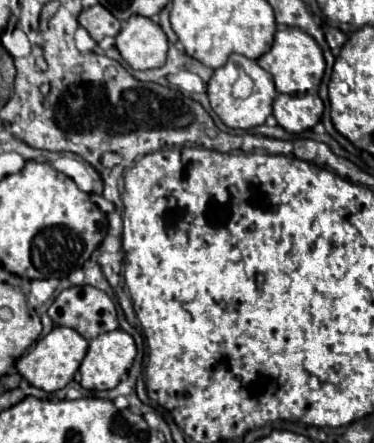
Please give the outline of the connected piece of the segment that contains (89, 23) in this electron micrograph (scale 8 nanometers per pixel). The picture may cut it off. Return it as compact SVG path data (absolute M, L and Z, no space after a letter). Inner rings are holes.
M94 5L94 7L88 7L80 13L78 17L78 23L90 33L90 37L94 41L102 41L104 37L112 35L116 37L120 33L120 21L108 11L104 9L102 5Z

